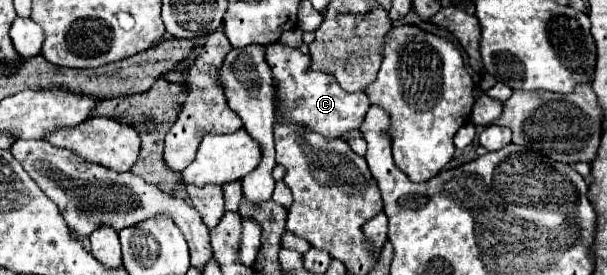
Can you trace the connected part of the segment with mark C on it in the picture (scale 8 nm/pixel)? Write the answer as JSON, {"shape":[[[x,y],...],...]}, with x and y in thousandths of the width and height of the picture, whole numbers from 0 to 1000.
{"shape":[[[445,160],[438,175],[438,225],[448,247],[451,291],[455,291],[455,327],[461,335],[465,371],[471,378],[478,429],[484,444],[504,451],[514,473],[524,473],[537,502],[557,502],[573,487],[577,473],[593,465],[610,371],[603,342],[596,335],[567,335],[550,276],[524,262],[514,247],[511,204],[501,204],[494,182],[468,167],[468,160]]]}

